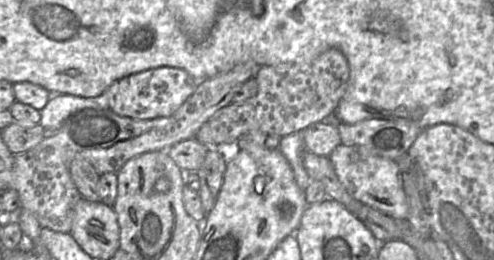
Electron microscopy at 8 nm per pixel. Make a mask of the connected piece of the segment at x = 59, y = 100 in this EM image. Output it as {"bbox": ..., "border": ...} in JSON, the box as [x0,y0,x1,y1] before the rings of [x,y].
{"bbox":[39,94,105,131],"border":[[[52,94],[47,104],[40,111],[39,124],[46,131],[58,129],[64,121],[84,108],[105,108],[100,98],[85,98],[70,94]]]}

